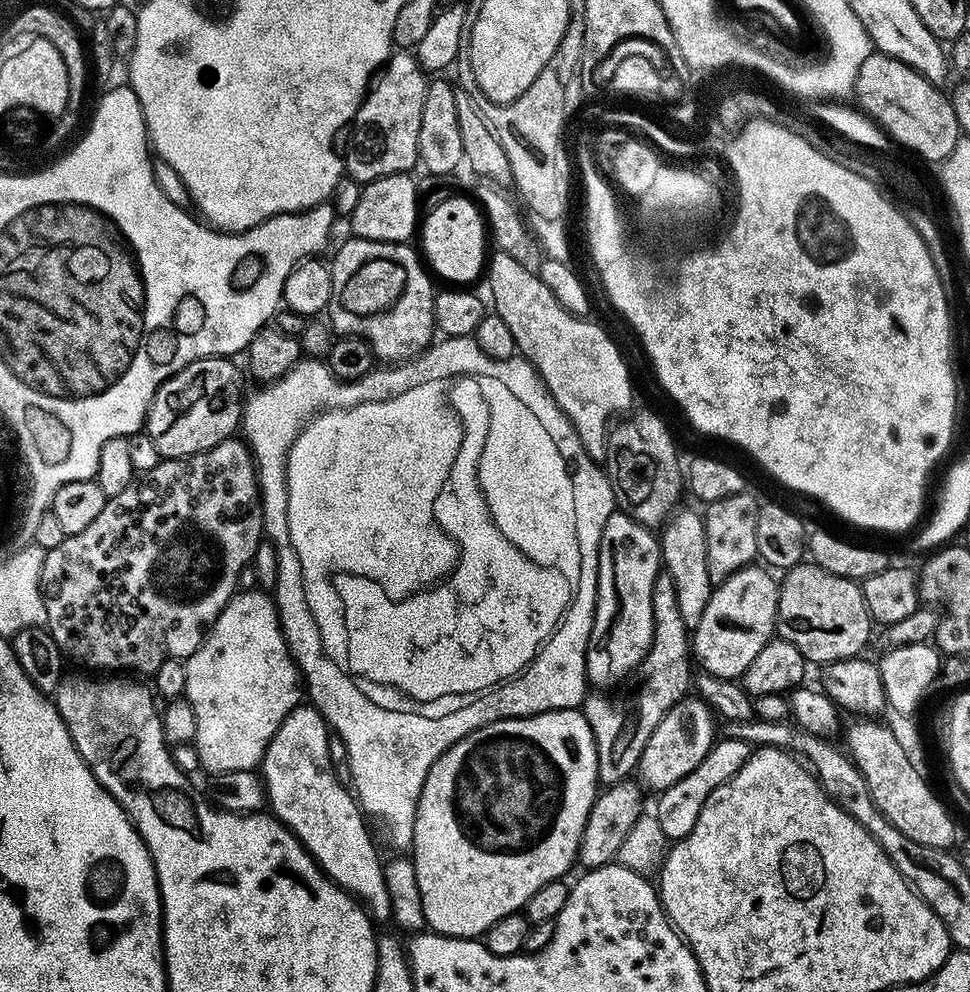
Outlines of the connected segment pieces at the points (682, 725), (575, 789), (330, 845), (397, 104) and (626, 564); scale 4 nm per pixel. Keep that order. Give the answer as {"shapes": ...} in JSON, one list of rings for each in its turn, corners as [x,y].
{"shapes":[[[[685,698],[681,704],[674,706],[674,710],[670,710],[670,714],[666,714],[666,718],[658,722],[658,730],[650,734],[650,742],[646,742],[646,750],[638,769],[639,783],[649,793],[652,791],[653,794],[659,794],[670,790],[670,786],[678,786],[678,782],[682,782],[686,774],[694,774],[694,770],[702,766],[702,762],[718,742],[716,722],[718,720],[711,706],[701,698]]],[[[562,710],[547,712],[537,716],[527,716],[517,720],[496,720],[457,740],[451,750],[442,754],[426,778],[426,786],[420,795],[420,805],[416,811],[414,842],[411,851],[416,852],[416,888],[425,907],[425,922],[437,936],[450,936],[454,940],[474,940],[487,936],[494,922],[502,918],[515,916],[527,909],[530,898],[542,890],[542,886],[554,883],[555,880],[567,877],[568,867],[577,863],[580,854],[582,834],[590,818],[590,810],[596,804],[600,771],[598,770],[598,750],[594,730],[580,710]]],[[[311,706],[295,708],[286,722],[282,722],[262,761],[262,779],[265,788],[270,790],[270,812],[300,839],[304,849],[313,856],[333,884],[348,895],[355,896],[367,908],[373,921],[388,922],[392,920],[393,897],[393,893],[388,892],[388,876],[380,861],[380,852],[372,841],[364,809],[360,807],[355,795],[347,787],[344,789],[339,778],[332,773],[332,744],[328,741],[328,736],[330,737],[328,721],[318,709]]],[[[397,51],[384,65],[356,113],[348,156],[346,152],[347,175],[359,185],[387,176],[415,173],[416,164],[418,168],[421,163],[422,114],[429,87],[429,77],[411,51]]],[[[618,510],[606,522],[600,539],[596,621],[588,647],[589,685],[615,689],[646,658],[656,633],[654,582],[660,575],[662,557],[657,533]]]]}

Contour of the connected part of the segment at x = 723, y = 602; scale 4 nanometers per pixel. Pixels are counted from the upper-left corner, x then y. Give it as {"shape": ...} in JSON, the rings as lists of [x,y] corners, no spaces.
{"shape":[[[749,566],[729,576],[723,584],[713,591],[710,606],[706,606],[706,614],[702,614],[702,622],[694,630],[694,656],[705,673],[719,679],[739,681],[746,670],[750,670],[750,662],[762,654],[762,650],[777,635],[776,614],[780,601],[780,584],[767,567]]]}

